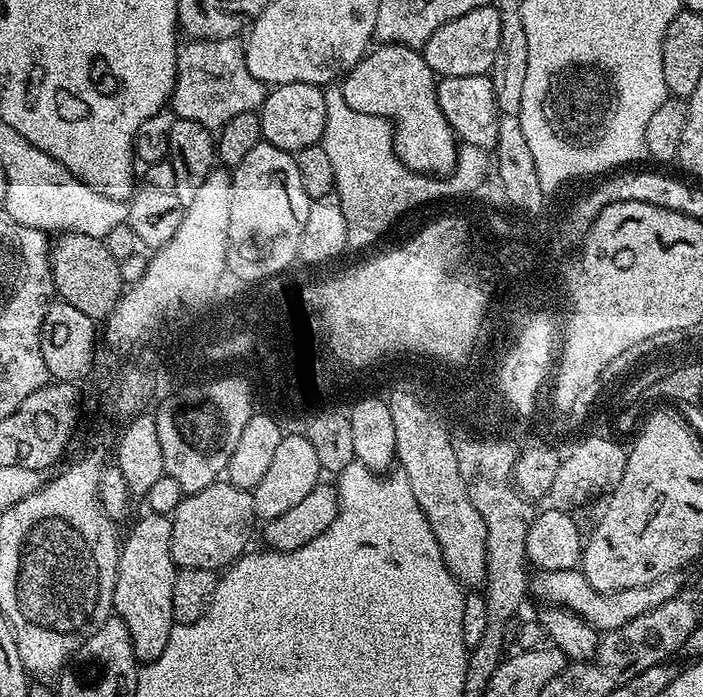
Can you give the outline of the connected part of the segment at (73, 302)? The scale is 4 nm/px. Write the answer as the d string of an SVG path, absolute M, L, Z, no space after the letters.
M66 232L55 237L50 248L50 259L55 295L70 302L70 306L75 306L77 310L82 310L82 314L91 320L107 321L119 302L116 298L118 291L126 287L126 280L120 273L121 261L110 254L105 241L86 237L85 234Z

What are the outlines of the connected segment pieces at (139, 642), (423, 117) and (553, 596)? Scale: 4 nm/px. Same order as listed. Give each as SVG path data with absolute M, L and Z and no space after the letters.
M148 512L128 532L128 537L123 537L120 549L120 561L116 567L116 581L114 582L114 598L112 607L115 615L126 622L132 639L132 649L137 661L147 662L156 660L166 650L166 642L170 638L170 630L174 627L172 618L172 603L170 594L174 594L174 578L177 574L176 563L172 560L172 521L169 517Z
M385 43L376 47L349 68L343 77L342 91L346 102L357 112L380 116L392 125L396 157L411 172L433 178L447 177L456 167L458 137L438 106L436 73L426 66L423 55L415 48Z
M571 568L570 570L539 570L533 571L530 576L530 592L540 600L546 600L549 605L564 608L573 612L591 628L595 628L600 634L615 634L626 622L662 606L664 602L670 602L681 595L684 588L683 571L662 574L654 582L646 582L646 586L638 586L630 590L614 590L613 592L599 592L586 582L583 571Z

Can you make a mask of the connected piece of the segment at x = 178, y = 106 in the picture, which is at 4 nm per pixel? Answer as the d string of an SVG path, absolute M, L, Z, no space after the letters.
M236 38L227 40L192 40L188 45L179 49L176 57L176 88L172 91L170 108L176 111L175 115L182 120L198 122L202 126L213 130L224 127L230 118L238 114L246 114L259 109L264 103L266 85L254 78L244 61L244 44Z

